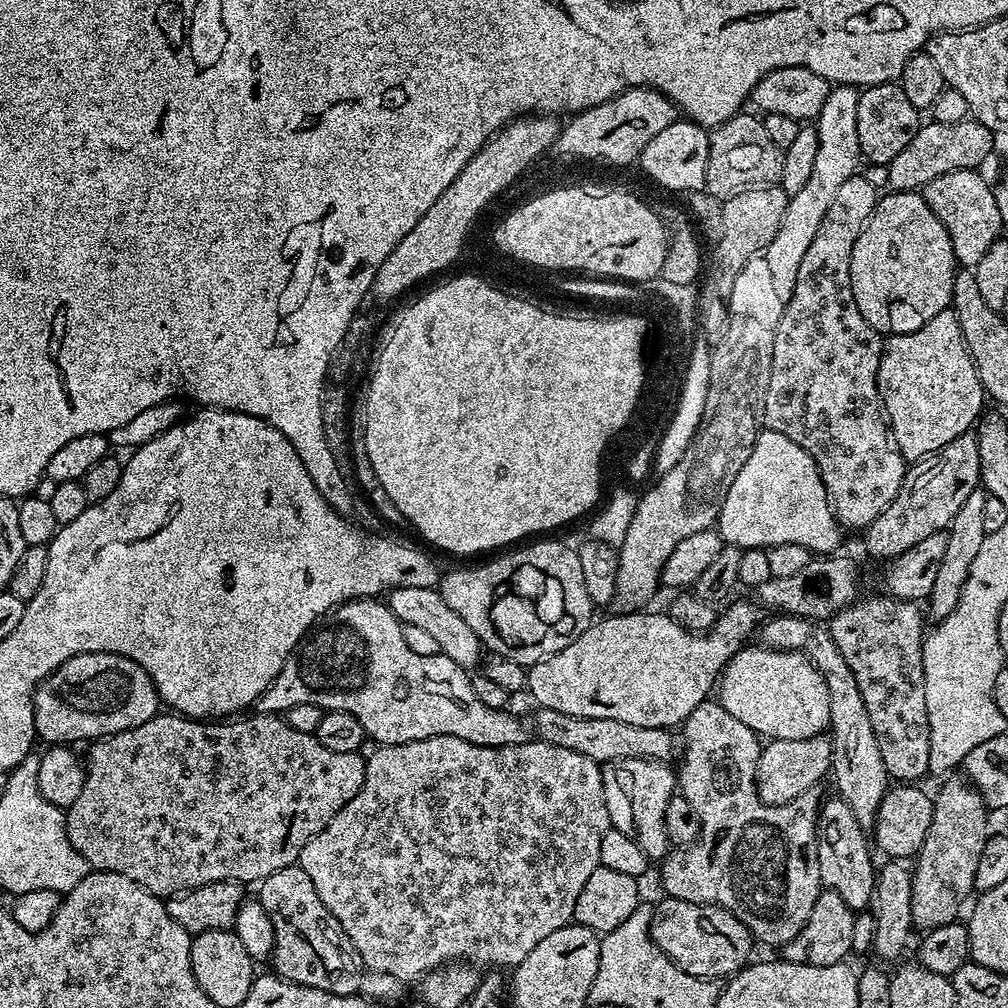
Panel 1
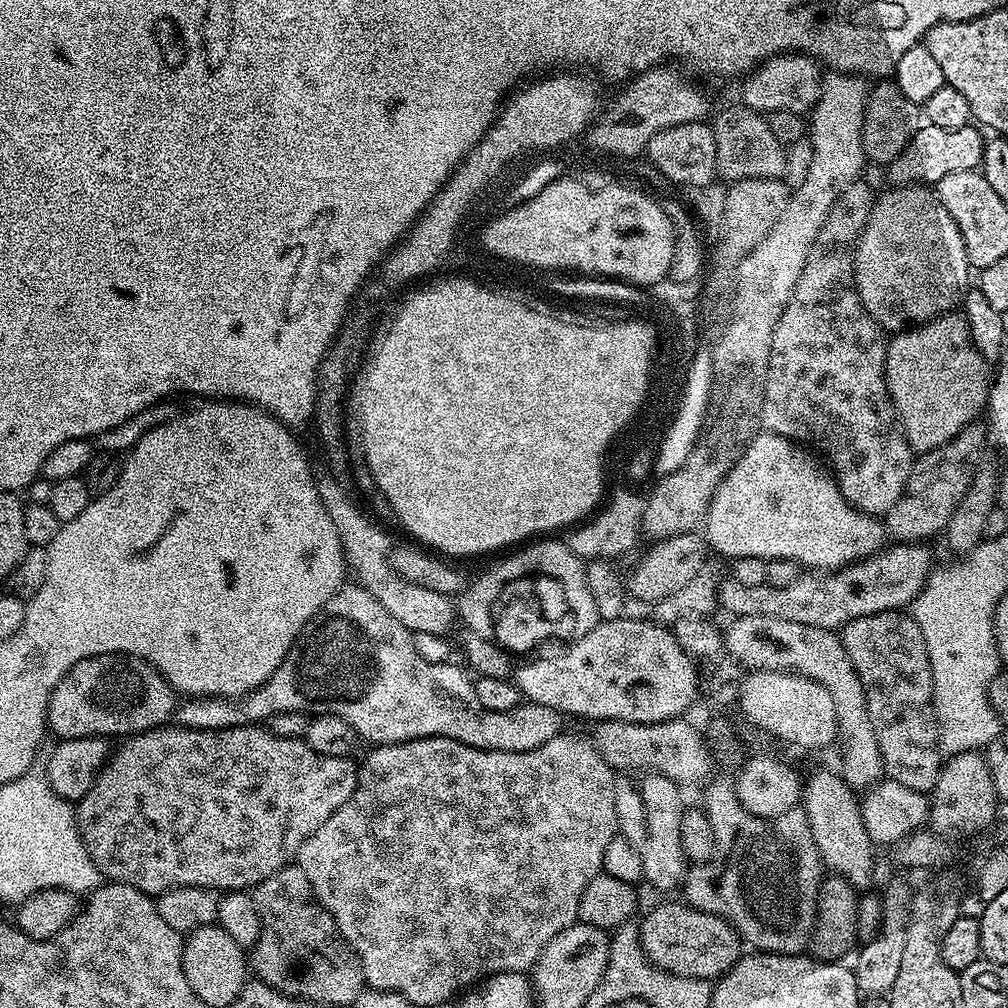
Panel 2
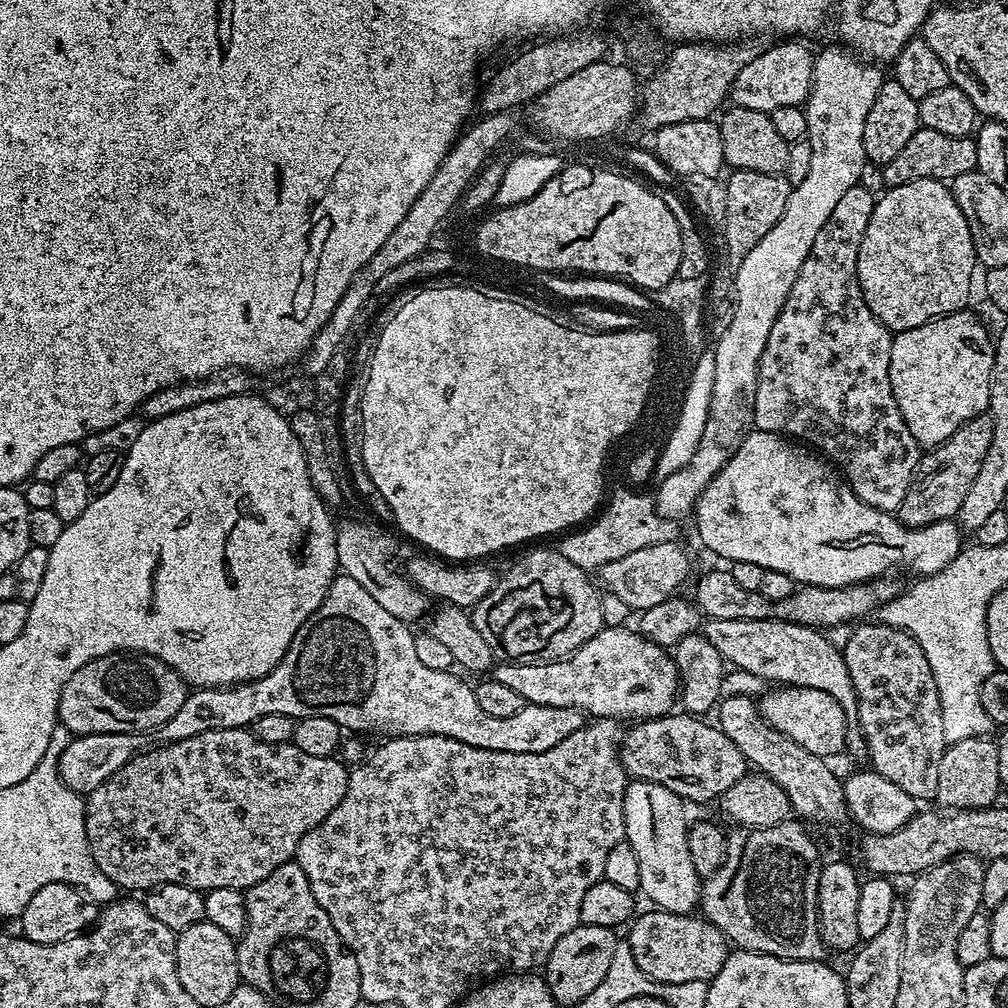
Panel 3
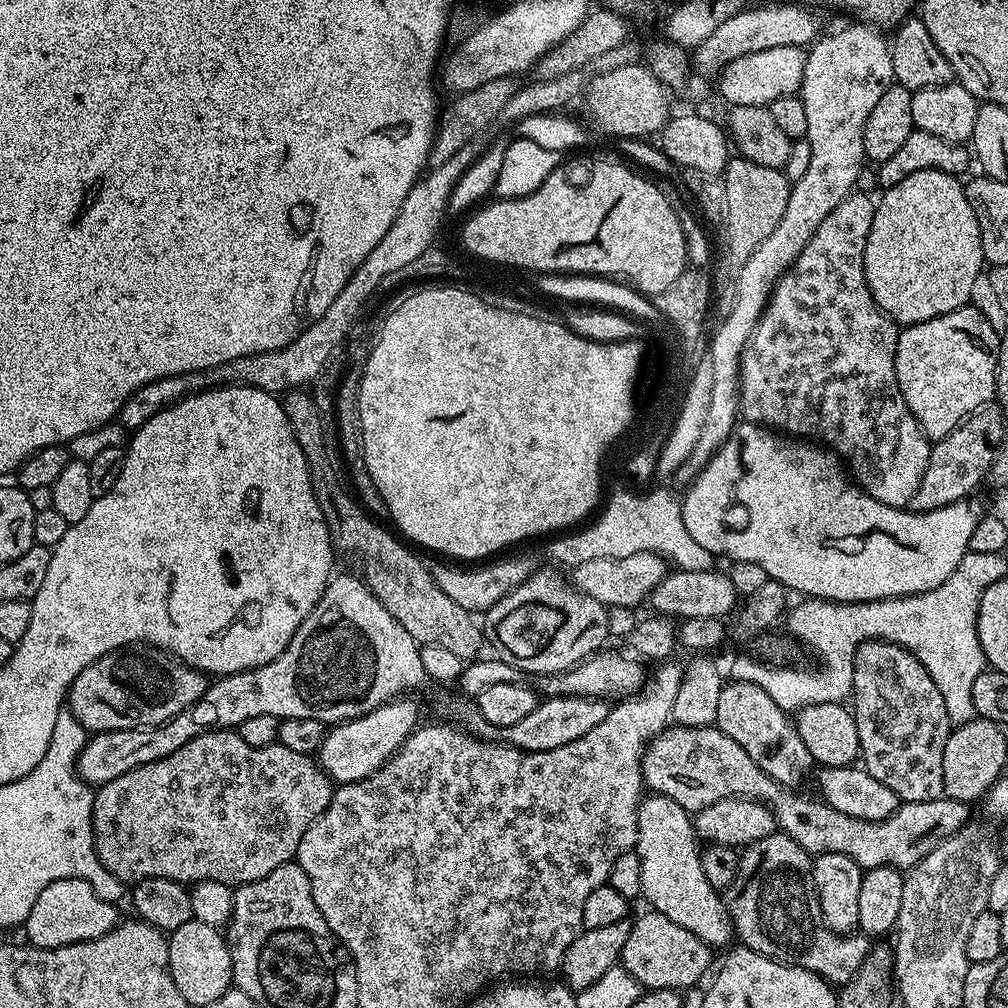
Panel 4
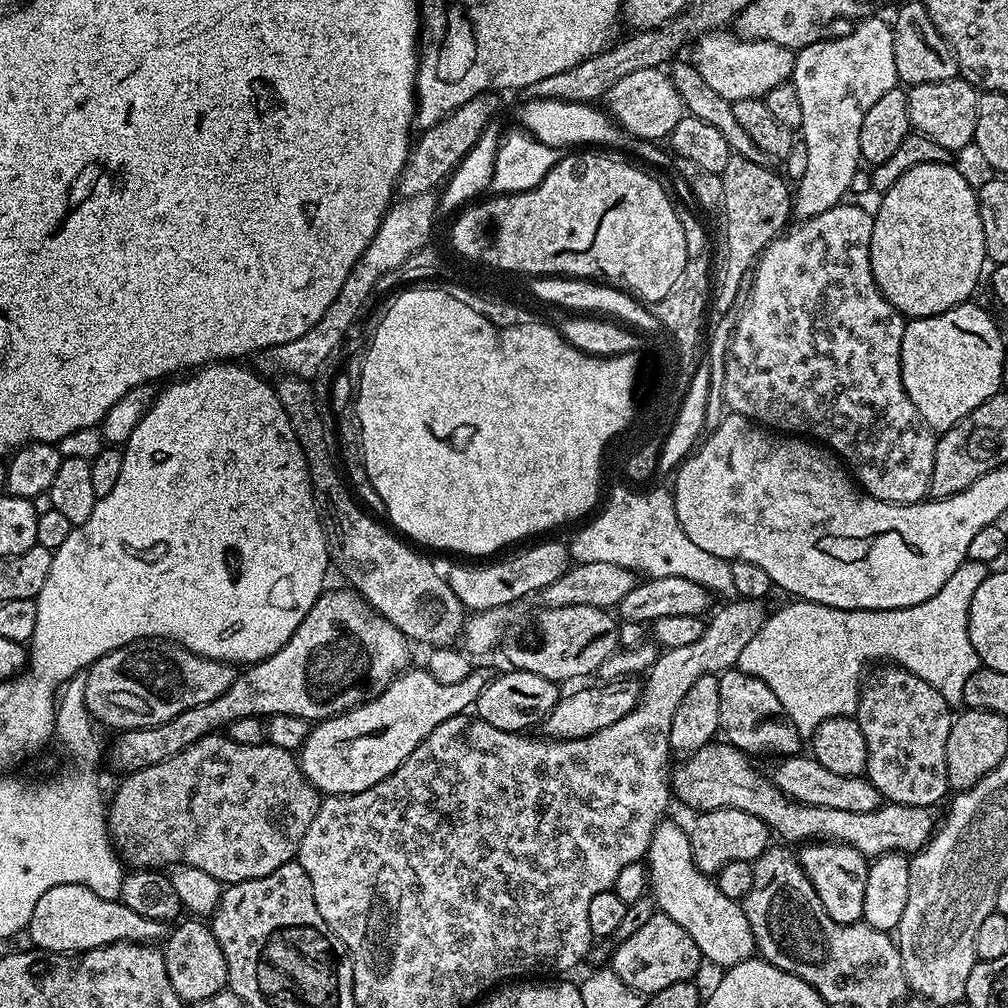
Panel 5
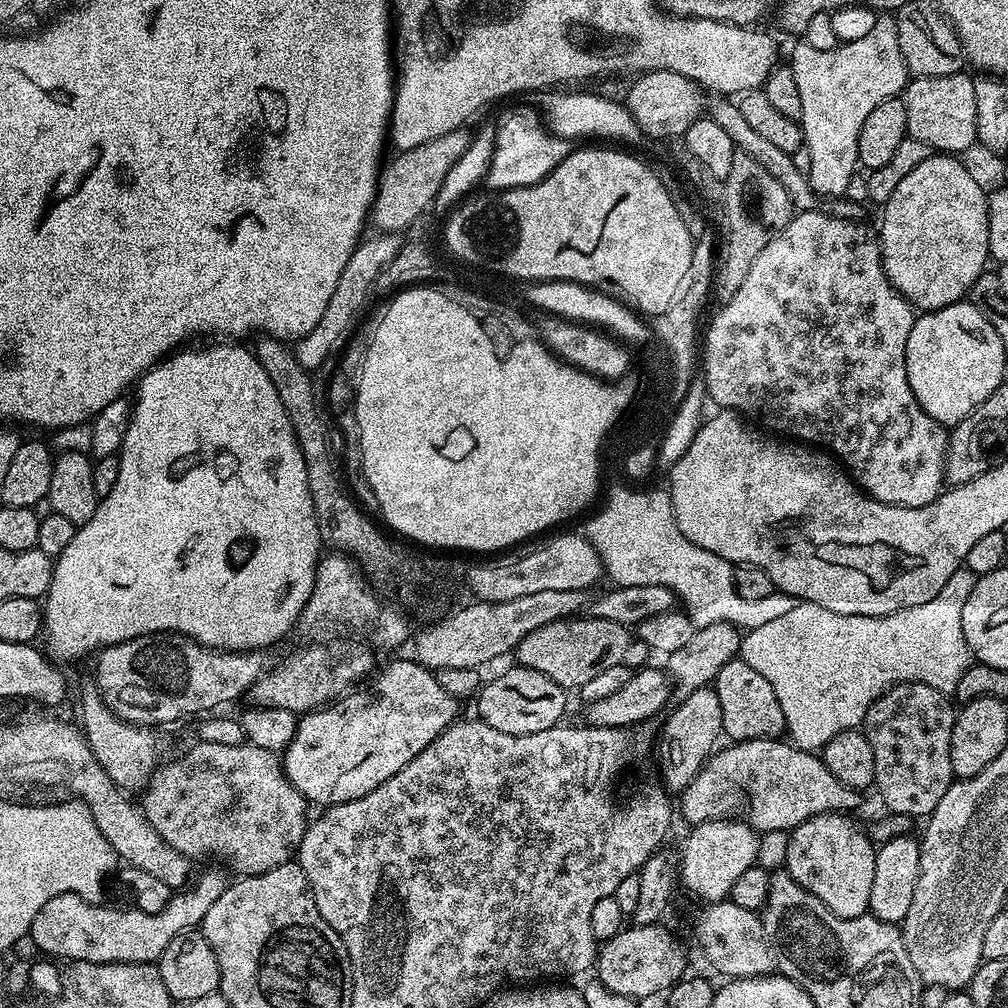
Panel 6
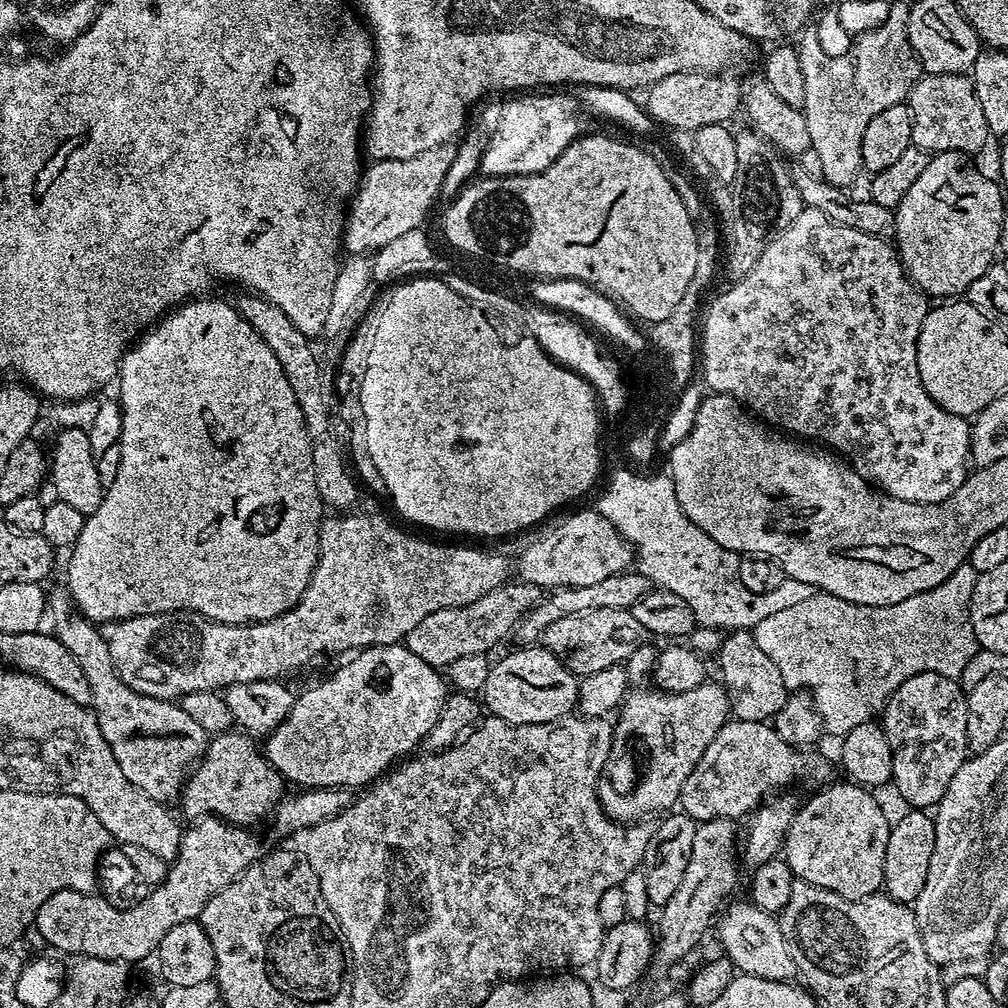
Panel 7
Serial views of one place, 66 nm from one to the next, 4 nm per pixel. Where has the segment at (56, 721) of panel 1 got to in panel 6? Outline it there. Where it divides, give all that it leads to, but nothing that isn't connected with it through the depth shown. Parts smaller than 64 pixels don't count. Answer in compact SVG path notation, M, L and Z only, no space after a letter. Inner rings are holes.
M154 632L151 636L136 636L121 644L109 644L99 656L94 683L100 691L100 697L110 710L114 710L114 714L118 714L118 718L141 726L172 724L175 720L184 720L199 712L211 713L216 710L211 708L243 697L254 686L254 682L258 682L258 678L264 675L270 664L263 651L222 652L218 648L199 644L197 640L183 636L180 632Z

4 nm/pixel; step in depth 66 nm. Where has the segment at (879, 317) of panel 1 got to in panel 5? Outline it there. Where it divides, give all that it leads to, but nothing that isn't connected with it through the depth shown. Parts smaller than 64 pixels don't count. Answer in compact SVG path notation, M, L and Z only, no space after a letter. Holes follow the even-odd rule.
M955 163L946 164L923 164L914 166L914 170L906 170L890 190L886 190L879 197L880 205L874 208L872 221L874 230L870 238L870 270L874 274L874 282L878 290L886 299L898 309L906 318L915 318L918 316L933 316L942 314L954 306L963 304L973 299L972 291L976 288L976 283L980 280L980 271L986 265L986 242L984 241L984 231L982 230L982 214L978 210L978 198L976 197L977 189L972 188L972 184L959 172L954 166Z

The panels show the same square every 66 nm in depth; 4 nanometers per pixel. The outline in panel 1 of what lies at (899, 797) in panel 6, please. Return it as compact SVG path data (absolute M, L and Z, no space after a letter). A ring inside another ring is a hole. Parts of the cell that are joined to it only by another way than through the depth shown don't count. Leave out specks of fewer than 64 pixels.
M879 594L864 596L847 604L836 613L827 625L834 638L834 646L846 658L846 666L854 673L854 682L862 690L862 702L866 702L866 714L870 714L870 726L874 726L874 738L878 738L878 750L882 750L882 766L896 782L916 782L919 776L929 775L930 722L926 714L926 682L924 681L924 628L925 617L911 600Z

